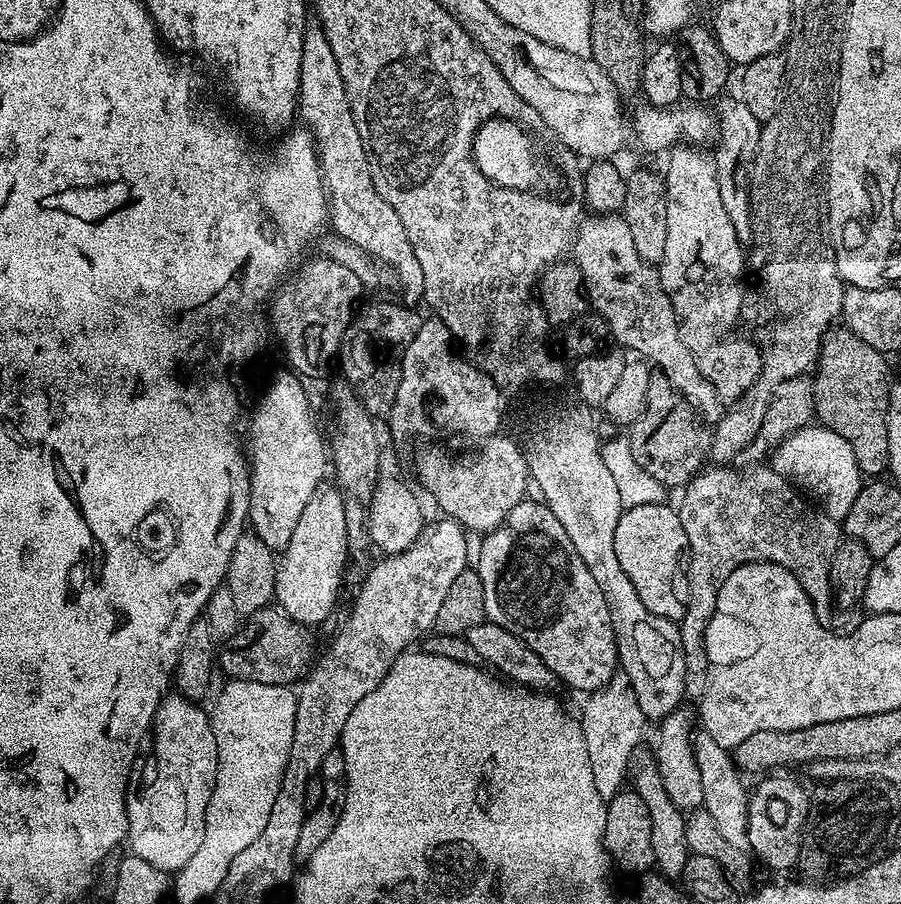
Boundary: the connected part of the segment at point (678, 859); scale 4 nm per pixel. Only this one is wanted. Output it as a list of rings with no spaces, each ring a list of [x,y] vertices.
[[[641,744],[629,758],[629,775],[632,790],[639,794],[650,815],[650,846],[652,863],[655,871],[673,882],[679,881],[684,874],[685,864],[689,857],[689,846],[686,842],[685,822],[683,811],[673,804],[664,790],[659,766],[656,762],[655,751],[647,745]]]

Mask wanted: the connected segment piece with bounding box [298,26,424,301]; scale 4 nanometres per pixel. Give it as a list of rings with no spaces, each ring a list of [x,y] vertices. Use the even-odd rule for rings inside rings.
[[[308,26],[304,29],[298,116],[299,119],[304,119],[303,127],[312,133],[312,143],[316,146],[316,159],[320,162],[320,174],[324,178],[326,196],[330,201],[330,216],[332,212],[331,231],[353,244],[355,248],[363,250],[365,256],[369,258],[377,256],[382,263],[388,264],[389,270],[396,275],[405,298],[419,301],[424,295],[422,266],[418,266],[418,258],[414,258],[414,250],[406,238],[406,230],[402,222],[398,222],[398,214],[394,214],[390,202],[386,202],[386,198],[382,198],[382,194],[378,194],[374,186],[372,161],[369,160],[368,152],[358,134],[358,126],[354,122],[348,97],[344,95],[344,83],[340,77],[338,62],[334,58],[334,50],[330,50],[330,42],[326,42],[324,32],[319,26]]]

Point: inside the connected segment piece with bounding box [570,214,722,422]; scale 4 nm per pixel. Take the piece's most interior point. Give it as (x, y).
(623, 289)

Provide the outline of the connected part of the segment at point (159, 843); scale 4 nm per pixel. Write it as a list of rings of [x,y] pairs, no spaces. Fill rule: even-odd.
[[[179,694],[165,695],[161,700],[156,718],[152,722],[150,748],[156,755],[156,777],[144,792],[141,804],[128,804],[128,835],[131,855],[150,862],[158,870],[169,874],[179,872],[180,867],[198,850],[204,837],[204,815],[212,797],[212,784],[216,781],[216,743],[212,733],[212,722],[207,711],[198,708],[193,701]]]

